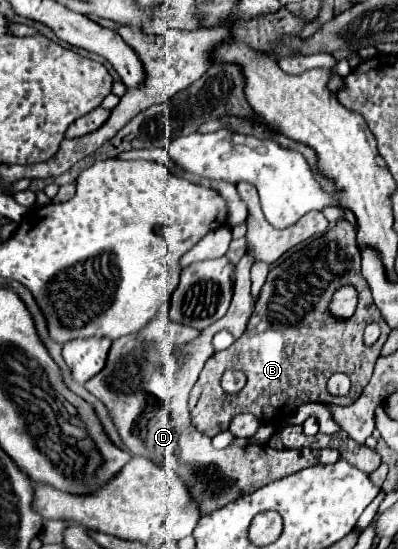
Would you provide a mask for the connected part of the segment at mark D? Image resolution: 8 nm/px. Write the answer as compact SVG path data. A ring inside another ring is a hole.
M248 250L242 260L236 264L236 280L234 280L234 298L228 312L214 322L210 328L204 328L200 336L184 346L176 346L162 356L152 352L150 342L140 340L136 334L118 338L112 342L106 366L90 378L84 386L108 408L122 442L132 454L148 456L152 462L162 464L166 468L176 470L176 474L190 486L190 494L196 502L200 502L202 516L210 514L236 498L250 494L274 480L290 476L302 468L314 464L332 464L338 460L338 452L332 448L314 450L272 450L266 444L246 444L246 446L230 446L226 450L216 450L212 440L198 430L192 428L188 416L188 394L196 384L206 360L214 354L212 336L220 330L228 330L234 338L242 336L246 330L246 322L252 314L252 298L250 298L250 268L254 264L252 252Z

